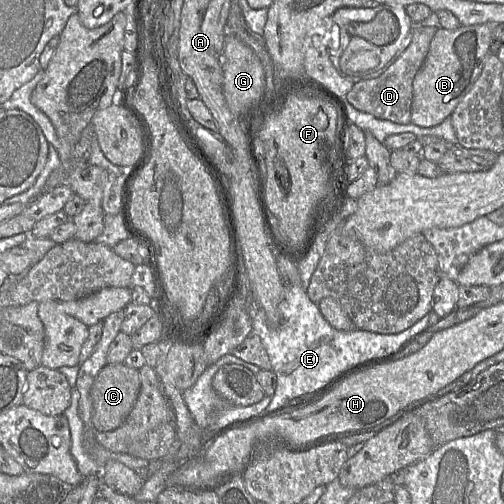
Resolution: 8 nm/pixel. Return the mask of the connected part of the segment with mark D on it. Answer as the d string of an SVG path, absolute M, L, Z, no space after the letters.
M414 25L409 44L398 59L379 77L355 83L346 95L347 100L356 109L379 119L398 124L410 123L413 80L426 59L430 43L437 29L437 27Z

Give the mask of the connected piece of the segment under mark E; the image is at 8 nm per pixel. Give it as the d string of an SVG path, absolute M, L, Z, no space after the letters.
M286 285L285 297L279 304L282 322L278 328L267 324L264 310L254 298L252 308L252 332L259 336L269 356L272 371L277 377L277 386L271 402L265 410L272 410L305 392L314 390L342 369L364 359L395 351L412 334L428 328L430 313L408 329L396 334L380 334L354 329L340 331L332 327L322 315L317 304L312 302L302 285Z

